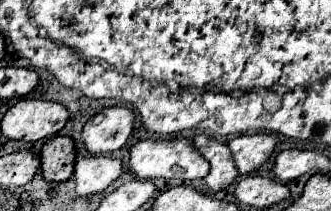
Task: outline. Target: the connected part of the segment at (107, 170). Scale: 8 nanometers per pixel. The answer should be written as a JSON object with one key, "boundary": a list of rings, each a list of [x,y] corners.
{"boundary":[[[87,157],[75,163],[77,195],[93,195],[105,191],[121,175],[121,161],[113,157]]]}

